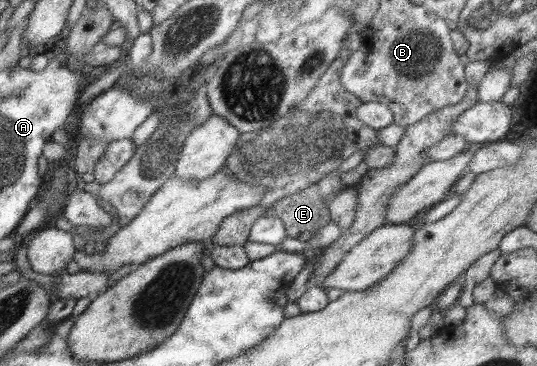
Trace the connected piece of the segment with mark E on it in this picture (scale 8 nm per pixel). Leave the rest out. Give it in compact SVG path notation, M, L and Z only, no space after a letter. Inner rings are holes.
M339 171L329 172L304 190L274 201L271 207L264 212L264 216L280 219L285 227L285 235L287 237L303 242L308 241L321 227L325 227L327 222L330 221L328 205L323 202L323 199L327 195L333 195L333 193L341 191L341 189L343 189L343 186L341 185L341 180L339 180Z

